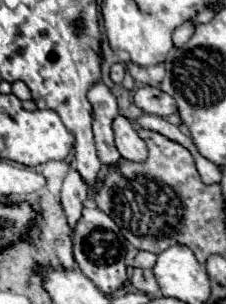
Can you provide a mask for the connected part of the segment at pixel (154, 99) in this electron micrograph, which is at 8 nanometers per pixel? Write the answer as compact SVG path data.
M152 86L138 88L134 94L134 104L146 114L156 114L162 118L170 114L178 114L174 98L170 98L170 94L162 92L160 88L152 88Z

